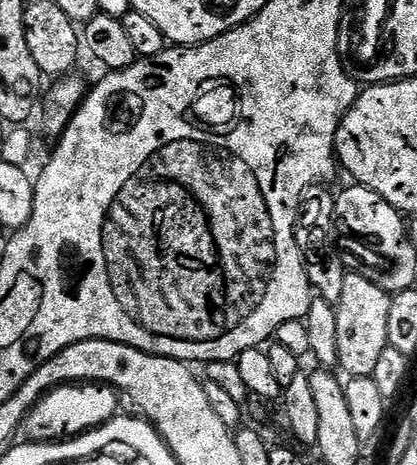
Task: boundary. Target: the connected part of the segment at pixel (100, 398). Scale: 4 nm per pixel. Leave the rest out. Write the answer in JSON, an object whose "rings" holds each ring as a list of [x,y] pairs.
{"rings":[[[64,385],[47,392],[27,414],[25,420],[26,438],[36,443],[64,441],[92,431],[113,419],[121,402],[118,392],[106,385]]]}

